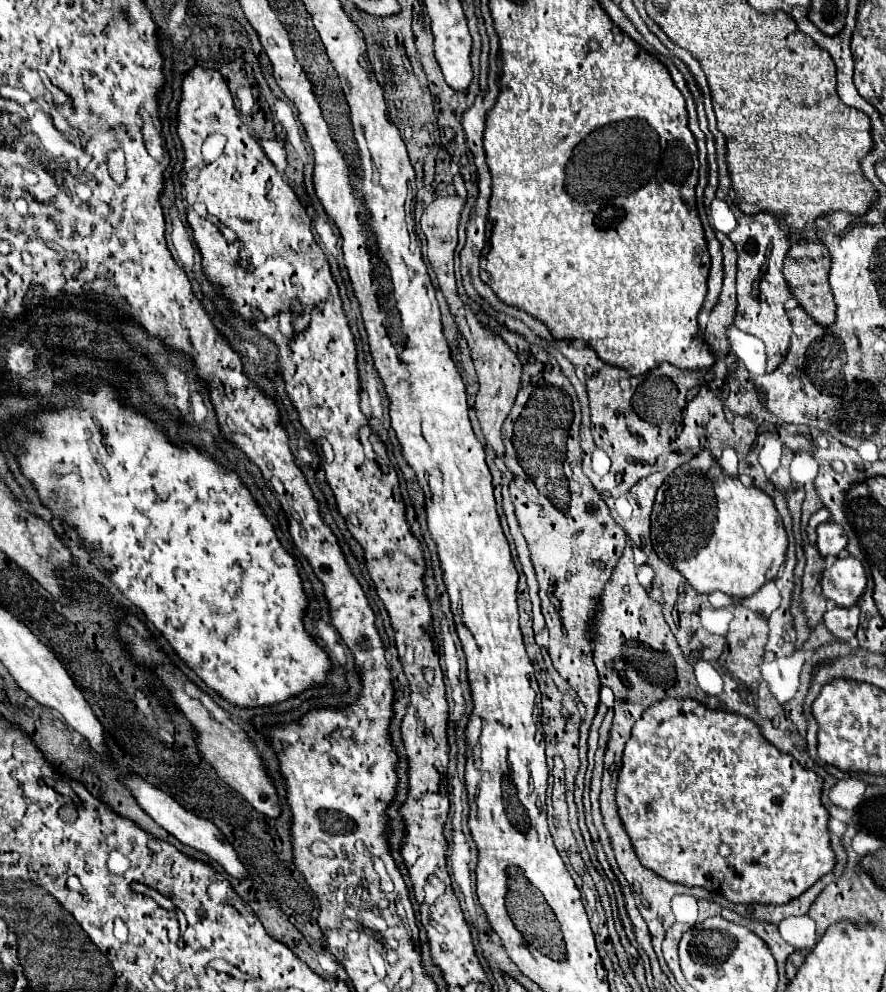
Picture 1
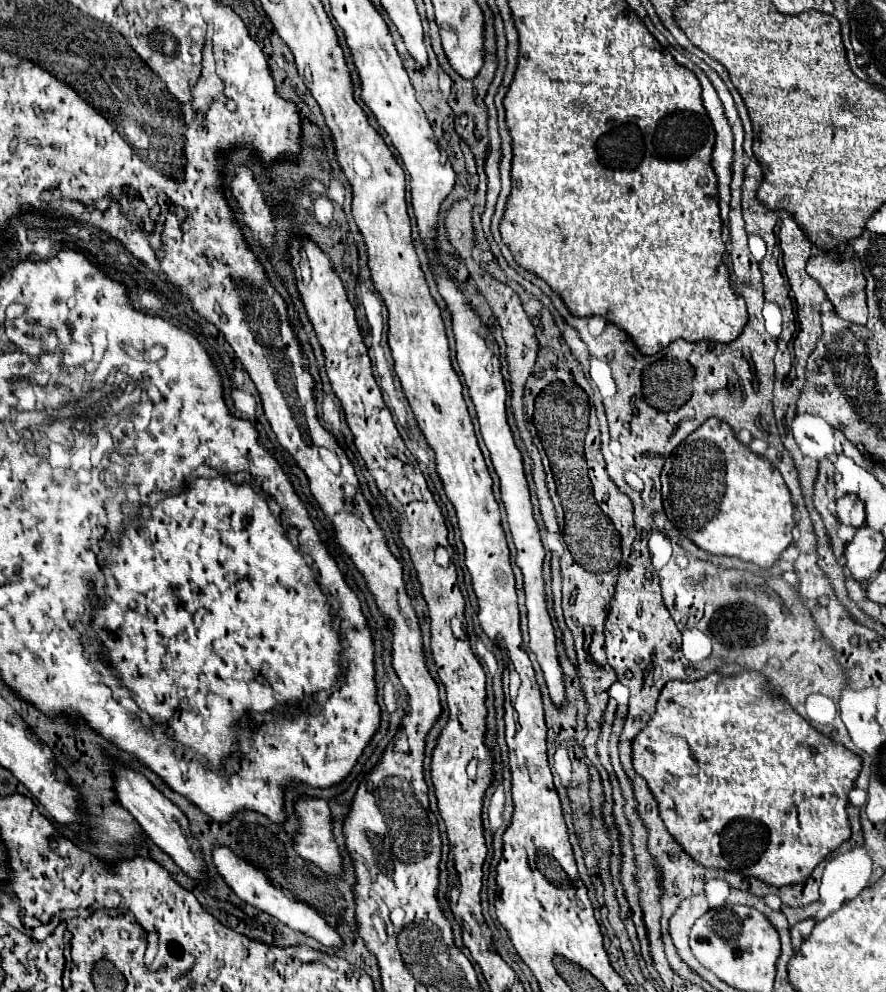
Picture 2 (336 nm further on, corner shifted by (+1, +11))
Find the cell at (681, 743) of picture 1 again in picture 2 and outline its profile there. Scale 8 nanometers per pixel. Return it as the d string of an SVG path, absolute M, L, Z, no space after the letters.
M743 672L733 678L721 678L717 674L711 674L697 682L667 682L661 690L657 710L649 724L633 738L633 768L639 776L645 778L653 798L657 800L659 816L667 828L667 832L677 840L677 844L683 848L687 856L691 856L697 864L705 868L719 868L725 872L739 872L743 876L759 878L765 884L771 886L789 886L789 884L803 884L815 866L833 850L837 850L843 842L851 838L851 828L847 820L847 794L853 788L853 782L861 770L861 758L849 752L843 744L835 744L827 736L819 734L809 726L805 718L801 718L789 704L783 700L767 694L763 690L765 680L757 676L757 672Z

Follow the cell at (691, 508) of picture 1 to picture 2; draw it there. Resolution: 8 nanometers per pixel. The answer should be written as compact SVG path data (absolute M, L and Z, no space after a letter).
M709 418L675 448L661 470L661 484L663 508L673 528L709 554L733 556L743 562L751 562L757 568L769 570L781 552L793 542L793 502L781 474L773 468L773 464L769 464L769 460L743 446L729 424L719 418Z

